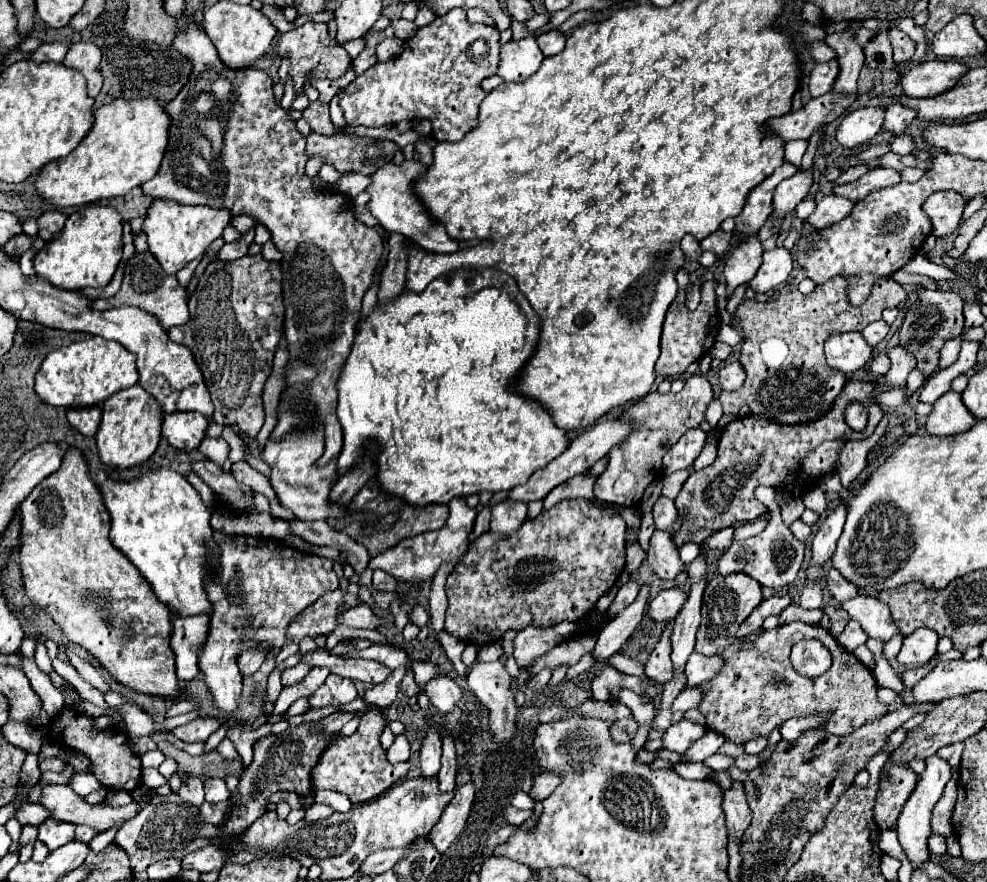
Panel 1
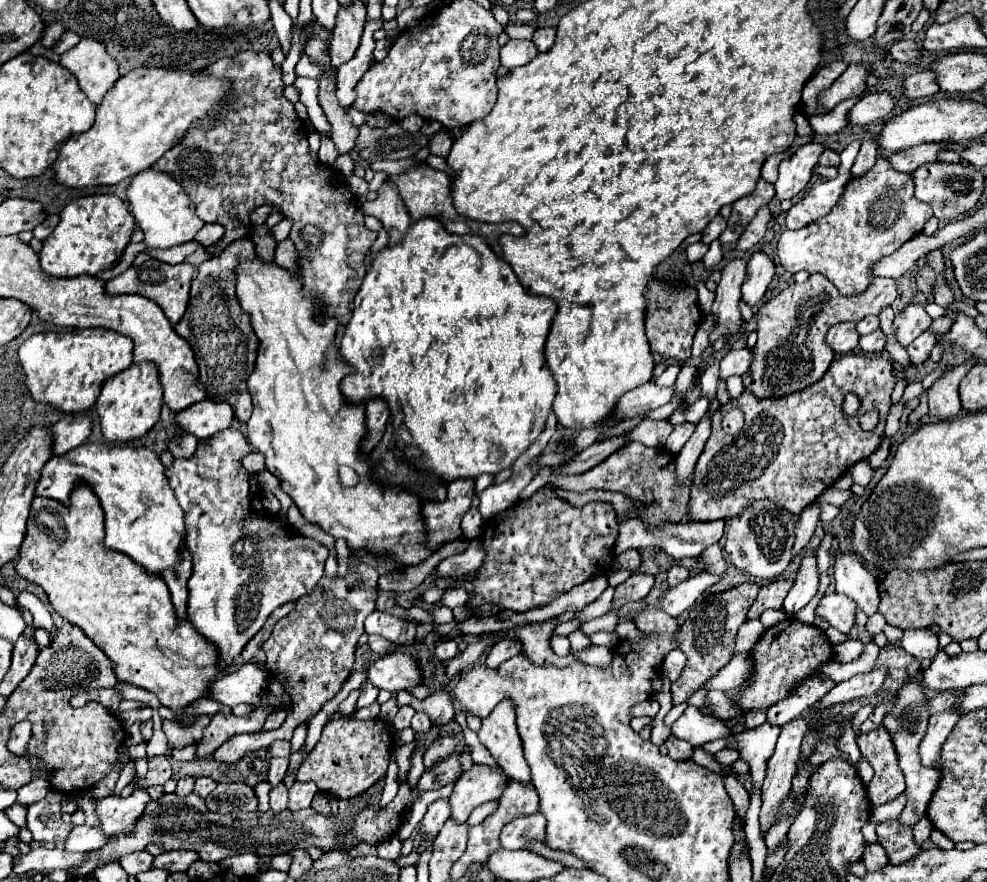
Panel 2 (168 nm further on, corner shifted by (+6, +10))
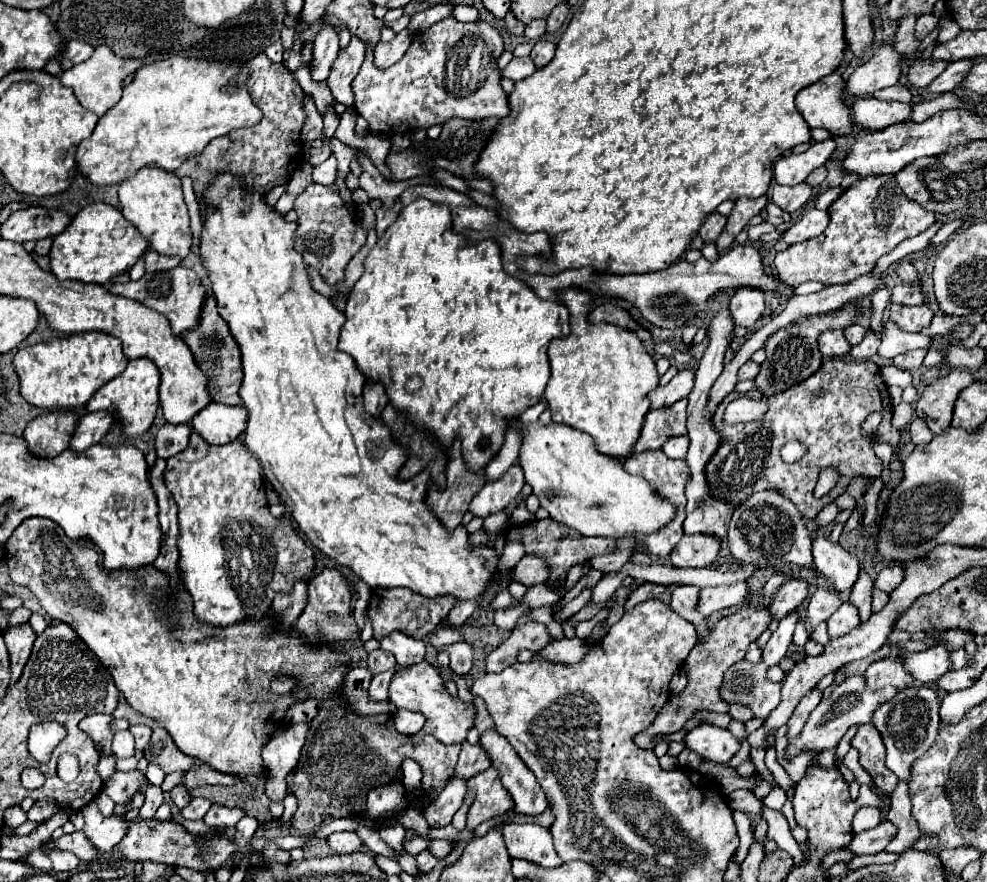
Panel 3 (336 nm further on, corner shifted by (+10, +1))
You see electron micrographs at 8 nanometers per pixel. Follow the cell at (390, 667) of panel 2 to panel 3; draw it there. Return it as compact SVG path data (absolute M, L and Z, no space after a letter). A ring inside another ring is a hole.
M427 661L411 665L411 667L401 667L399 673L395 673L389 685L389 701L393 701L401 709L423 713L427 719L423 731L437 737L441 743L447 743L447 745L463 743L467 739L467 731L475 725L475 715L477 715L475 707L461 701L459 697L451 697L443 685L439 671Z

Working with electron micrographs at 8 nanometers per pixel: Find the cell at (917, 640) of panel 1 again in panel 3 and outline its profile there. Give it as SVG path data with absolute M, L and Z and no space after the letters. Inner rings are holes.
M943 645L931 647L923 653L909 653L909 651L903 651L903 649L901 649L901 653L903 653L903 663L909 669L909 673L925 685L935 683L947 671L951 671L949 651Z

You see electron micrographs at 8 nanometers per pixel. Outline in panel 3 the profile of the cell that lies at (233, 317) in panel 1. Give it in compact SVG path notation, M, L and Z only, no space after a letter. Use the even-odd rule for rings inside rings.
M211 293L207 295L199 327L195 331L183 333L181 337L185 339L185 343L193 351L193 357L195 357L197 365L201 367L201 371L209 377L209 395L211 395L211 399L217 401L217 403L225 403L225 405L241 405L239 387L241 387L241 381L243 381L243 365L241 365L239 345L231 337L227 323L217 313L215 297Z

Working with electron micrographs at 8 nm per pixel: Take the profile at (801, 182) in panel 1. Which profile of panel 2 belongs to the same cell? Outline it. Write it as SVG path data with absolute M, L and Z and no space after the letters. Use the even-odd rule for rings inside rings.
M813 140L801 148L797 148L789 160L779 164L779 178L775 182L779 200L793 198L807 186L813 166L817 164L823 150L825 148L817 140Z

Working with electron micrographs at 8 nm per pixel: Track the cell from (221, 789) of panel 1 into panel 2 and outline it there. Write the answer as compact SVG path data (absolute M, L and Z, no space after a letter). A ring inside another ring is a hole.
M199 776L197 780L195 780L195 794L197 796L201 796L201 798L205 798L205 796L209 796L213 790L215 790L215 786L217 786L217 782L213 780L213 778L207 778L207 776Z

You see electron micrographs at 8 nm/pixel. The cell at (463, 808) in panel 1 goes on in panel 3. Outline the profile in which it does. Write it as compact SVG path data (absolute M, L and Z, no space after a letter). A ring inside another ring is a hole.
M493 767L471 777L467 781L467 787L477 791L477 799L467 815L467 829L475 829L479 823L513 809L513 799L509 791L503 787L497 769Z

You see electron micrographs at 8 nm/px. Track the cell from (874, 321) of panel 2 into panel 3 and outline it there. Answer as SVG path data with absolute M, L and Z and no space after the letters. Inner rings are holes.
M849 325L849 327L845 327L843 329L843 333L845 333L845 339L851 343L851 345L857 345L863 337L865 337L865 327L861 327L861 325Z

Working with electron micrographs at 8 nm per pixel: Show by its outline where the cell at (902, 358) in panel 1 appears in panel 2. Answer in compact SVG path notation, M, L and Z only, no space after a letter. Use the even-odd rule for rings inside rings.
M909 304L903 312L895 316L893 322L893 338L899 342L903 348L911 344L921 332L925 332L931 326L931 318L923 310L921 304Z

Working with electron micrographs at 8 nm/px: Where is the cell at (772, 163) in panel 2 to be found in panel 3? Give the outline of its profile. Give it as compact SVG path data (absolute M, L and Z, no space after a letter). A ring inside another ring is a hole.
M775 183L771 191L771 201L787 213L795 213L809 197L811 197L811 187L807 183L801 183L795 187L785 187Z

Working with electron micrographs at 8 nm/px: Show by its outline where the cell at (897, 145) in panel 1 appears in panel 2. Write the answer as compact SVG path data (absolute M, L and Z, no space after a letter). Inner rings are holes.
M874 138L862 142L859 154L850 170L854 177L866 174L875 165L878 149L879 145Z

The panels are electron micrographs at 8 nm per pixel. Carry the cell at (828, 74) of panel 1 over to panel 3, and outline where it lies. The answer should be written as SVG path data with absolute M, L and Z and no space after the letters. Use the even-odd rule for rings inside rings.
M831 73L821 81L803 89L795 103L809 127L819 127L835 135L849 135L855 127L849 109L843 101L845 83L839 73Z

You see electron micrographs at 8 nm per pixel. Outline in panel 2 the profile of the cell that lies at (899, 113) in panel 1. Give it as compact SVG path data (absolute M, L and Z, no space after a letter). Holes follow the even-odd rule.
M917 72L903 82L903 96L909 100L927 98L939 92L937 82L933 80L933 72Z

